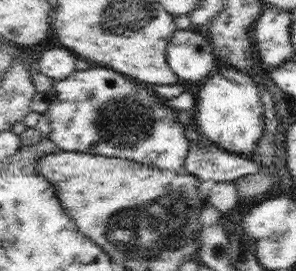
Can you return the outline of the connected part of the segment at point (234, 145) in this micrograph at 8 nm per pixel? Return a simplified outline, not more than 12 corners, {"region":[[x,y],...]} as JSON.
{"region":[[222,65],[196,97],[196,130],[256,156],[266,103],[254,77]]}

